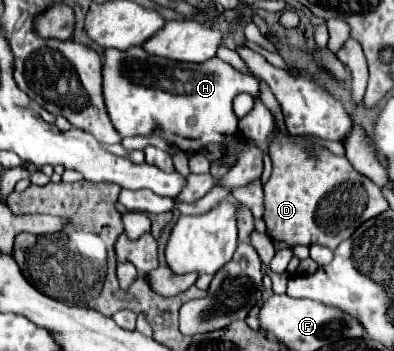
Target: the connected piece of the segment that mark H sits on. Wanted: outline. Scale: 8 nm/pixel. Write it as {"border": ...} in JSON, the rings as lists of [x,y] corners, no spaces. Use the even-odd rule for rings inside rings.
{"border":[[[141,46],[123,52],[115,48],[105,50],[103,98],[115,130],[123,138],[151,136],[159,132],[163,140],[187,154],[203,152],[211,144],[223,146],[227,152],[235,152],[236,165],[220,180],[220,185],[229,189],[247,186],[263,174],[261,150],[255,146],[237,146],[243,142],[237,128],[237,116],[233,112],[233,98],[241,92],[257,96],[259,82],[253,76],[239,74],[231,64],[219,58],[211,58],[203,64],[189,64],[147,54]]]}

